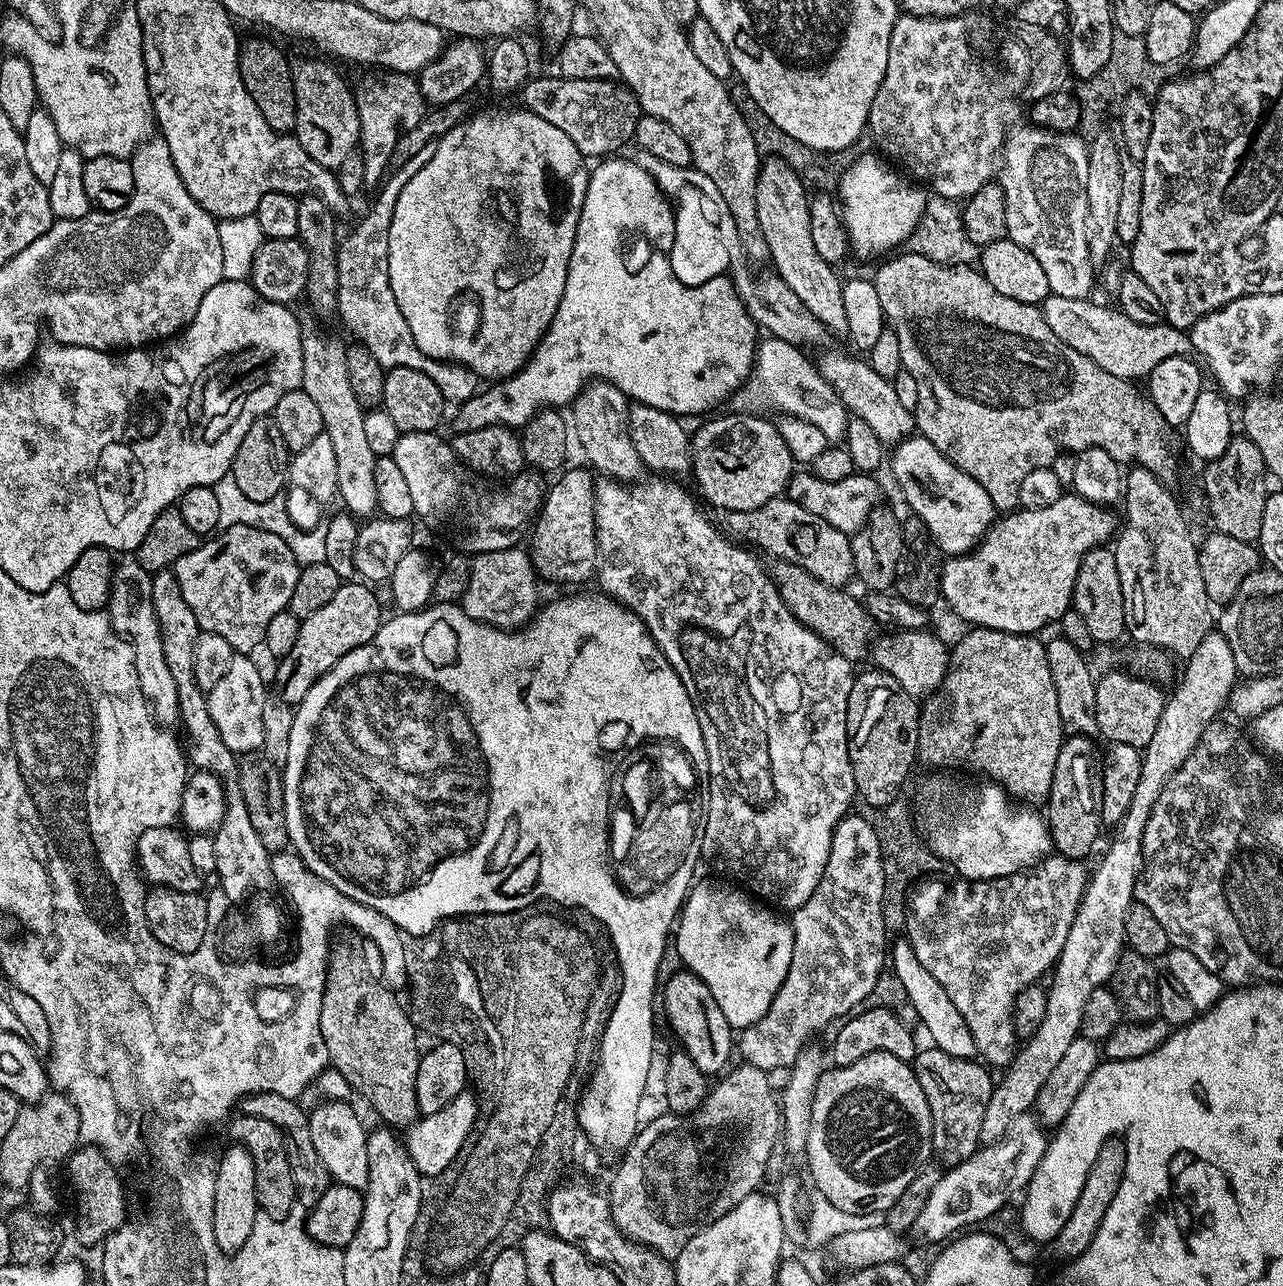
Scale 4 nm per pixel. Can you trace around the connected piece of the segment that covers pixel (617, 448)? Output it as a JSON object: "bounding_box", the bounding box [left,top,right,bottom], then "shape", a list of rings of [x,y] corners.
{"bounding_box":[570,380,645,478],"shape":[[[590,380],[575,396],[570,405],[570,428],[574,440],[584,447],[584,456],[599,475],[604,478],[640,478],[645,475],[644,463],[630,442],[628,429],[628,409],[630,401],[618,386],[605,380]]]}

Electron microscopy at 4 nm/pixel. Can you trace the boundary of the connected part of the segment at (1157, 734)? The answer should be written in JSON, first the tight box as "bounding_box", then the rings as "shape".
{"bounding_box":[980,630,1238,1145],"shape":[[[1219,630],[1208,632],[1206,638],[1198,642],[1198,650],[1194,650],[1194,654],[1187,657],[1186,664],[1188,664],[1188,673],[1185,674],[1184,681],[1181,682],[1173,696],[1171,693],[1165,699],[1158,730],[1154,730],[1154,738],[1150,738],[1147,748],[1143,749],[1142,778],[1138,778],[1138,786],[1134,790],[1134,802],[1130,802],[1130,810],[1126,810],[1124,819],[1115,829],[1116,837],[1113,838],[1112,845],[1109,846],[1108,853],[1105,854],[1101,864],[1097,866],[1096,872],[1094,868],[1094,873],[1084,890],[1084,897],[1080,899],[1074,922],[1070,926],[1070,934],[1066,934],[1066,946],[1062,946],[1062,954],[1056,959],[1055,969],[1050,976],[1052,985],[1047,985],[1046,988],[1048,996],[1045,1019],[1038,1026],[1038,1031],[1033,1038],[1025,1041],[1019,1047],[1015,1059],[1001,1075],[1003,1076],[1002,1081],[999,1079],[993,1087],[980,1131],[980,1141],[983,1145],[996,1144],[1004,1139],[1006,1130],[1010,1128],[1011,1117],[1020,1116],[1035,1105],[1036,1098],[1051,1071],[1058,1066],[1058,1062],[1064,1060],[1070,1043],[1079,1037],[1086,1002],[1092,997],[1096,988],[1103,988],[1111,981],[1112,975],[1116,972],[1116,964],[1125,951],[1124,919],[1126,910],[1134,903],[1136,876],[1140,873],[1141,862],[1144,860],[1142,858],[1142,838],[1146,830],[1146,822],[1150,818],[1150,810],[1154,802],[1158,802],[1158,794],[1162,794],[1168,779],[1184,765],[1186,758],[1190,758],[1194,746],[1198,744],[1198,738],[1202,738],[1204,731],[1219,717],[1216,715],[1219,714],[1220,707],[1222,709],[1225,707],[1229,693],[1238,683],[1234,650],[1230,650],[1230,642]]]}

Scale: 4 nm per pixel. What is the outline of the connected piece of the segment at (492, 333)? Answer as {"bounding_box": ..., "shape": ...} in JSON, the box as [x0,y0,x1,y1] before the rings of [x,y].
{"bounding_box":[388,110,589,382],"shape":[[[527,110],[520,112],[480,112],[468,116],[463,124],[454,126],[445,136],[436,140],[437,150],[434,156],[402,189],[398,202],[394,205],[394,218],[390,218],[390,238],[388,239],[388,273],[390,274],[390,290],[394,290],[394,302],[398,302],[398,310],[402,310],[402,318],[406,318],[406,326],[410,326],[410,334],[414,334],[414,342],[422,354],[434,358],[438,362],[451,362],[469,368],[476,376],[488,382],[502,380],[512,376],[524,367],[536,345],[544,337],[544,331],[550,326],[554,314],[558,310],[558,302],[562,302],[562,290],[566,286],[566,274],[570,254],[574,250],[574,238],[578,218],[582,214],[582,202],[586,198],[589,165],[585,156],[578,152],[577,146],[556,126],[550,125]]]}

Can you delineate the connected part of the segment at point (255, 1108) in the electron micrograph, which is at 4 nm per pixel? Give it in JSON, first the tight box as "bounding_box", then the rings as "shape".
{"bounding_box":[238,1092,330,1210],"shape":[[[256,1092],[253,1096],[244,1097],[238,1108],[243,1115],[257,1116],[266,1122],[274,1122],[274,1126],[278,1126],[278,1130],[283,1134],[288,1146],[290,1174],[296,1187],[296,1199],[299,1207],[302,1206],[304,1210],[310,1210],[318,1202],[318,1198],[322,1198],[322,1194],[326,1194],[326,1190],[330,1187],[330,1177],[323,1164],[314,1159],[312,1139],[308,1129],[308,1117],[305,1109],[300,1109],[298,1105],[296,1100],[282,1098],[282,1094]]]}

